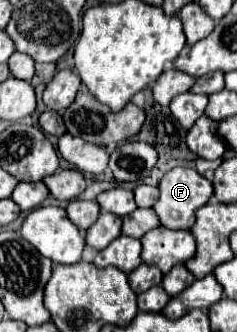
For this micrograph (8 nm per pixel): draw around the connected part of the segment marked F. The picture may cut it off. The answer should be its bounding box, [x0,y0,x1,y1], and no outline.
[154,167,212,229]

